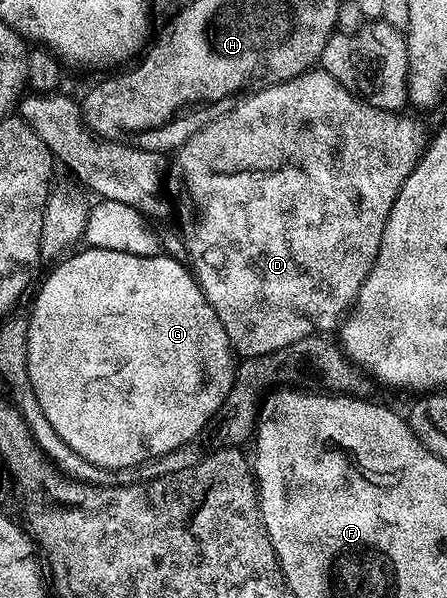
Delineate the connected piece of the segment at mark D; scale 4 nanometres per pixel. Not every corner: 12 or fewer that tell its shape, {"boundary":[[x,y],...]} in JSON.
{"boundary":[[316,67],[175,150],[237,358],[339,326],[426,148]]}

